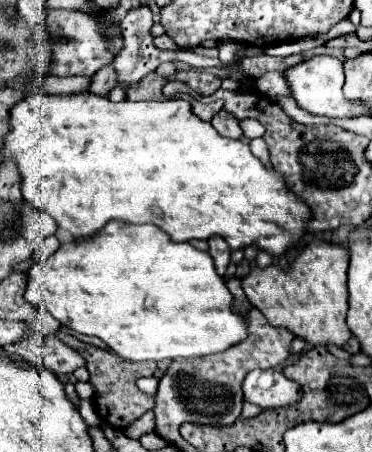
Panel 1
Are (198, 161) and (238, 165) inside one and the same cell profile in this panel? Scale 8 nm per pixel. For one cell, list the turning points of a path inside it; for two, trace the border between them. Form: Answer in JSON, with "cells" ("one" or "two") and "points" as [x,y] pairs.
{"cells":"one","points":[[236,161]]}

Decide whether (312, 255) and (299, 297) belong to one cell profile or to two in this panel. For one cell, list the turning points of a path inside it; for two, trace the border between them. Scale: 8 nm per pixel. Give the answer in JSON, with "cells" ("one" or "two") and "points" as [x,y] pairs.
{"cells":"one","points":[[296,270],[304,288]]}

